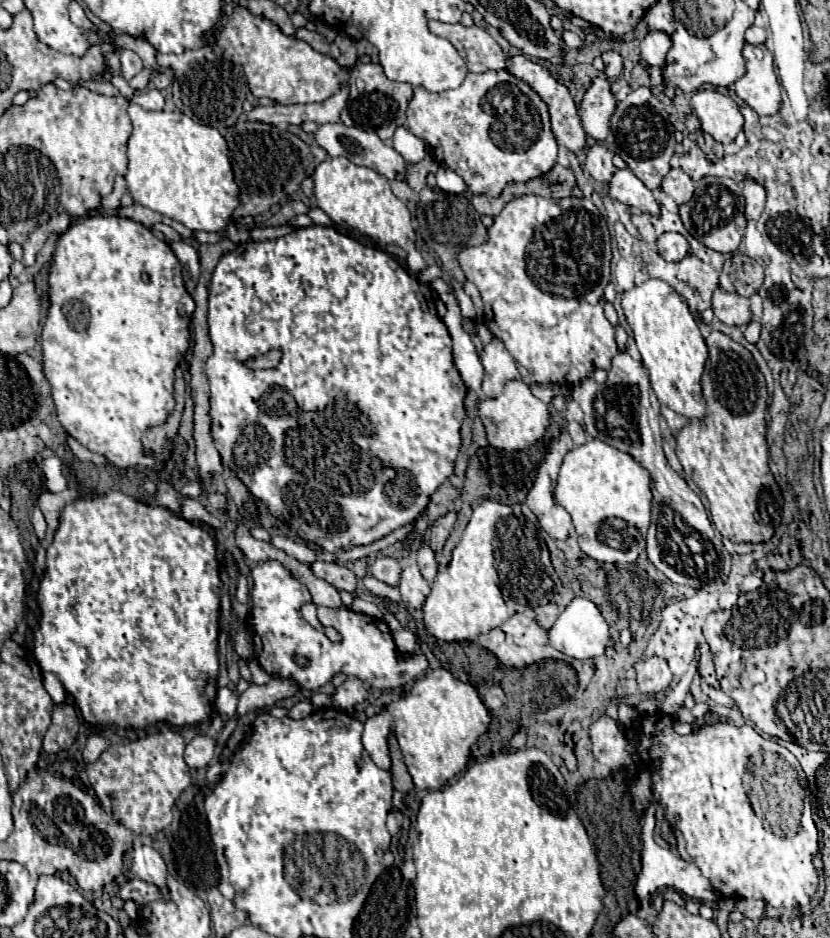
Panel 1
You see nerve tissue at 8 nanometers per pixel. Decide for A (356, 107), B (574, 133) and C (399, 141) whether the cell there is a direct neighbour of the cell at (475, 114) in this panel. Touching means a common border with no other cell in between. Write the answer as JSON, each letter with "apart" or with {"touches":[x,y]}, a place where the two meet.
{"A":{"touches":[407,106]},"B":{"touches":[539,98]},"C":{"touches":[418,137]}}

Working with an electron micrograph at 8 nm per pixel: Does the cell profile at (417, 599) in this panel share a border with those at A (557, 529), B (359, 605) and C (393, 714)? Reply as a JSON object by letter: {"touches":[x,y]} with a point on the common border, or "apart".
{"A":"apart","B":"apart","C":"apart"}

